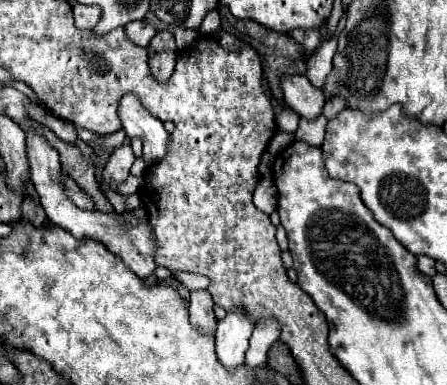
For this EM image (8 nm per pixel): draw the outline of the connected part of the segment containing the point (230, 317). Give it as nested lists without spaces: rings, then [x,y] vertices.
[[[245,309],[227,311],[225,319],[217,323],[215,345],[217,357],[227,369],[235,369],[245,363],[245,351],[249,347],[249,337],[253,331],[253,321],[247,317]]]

